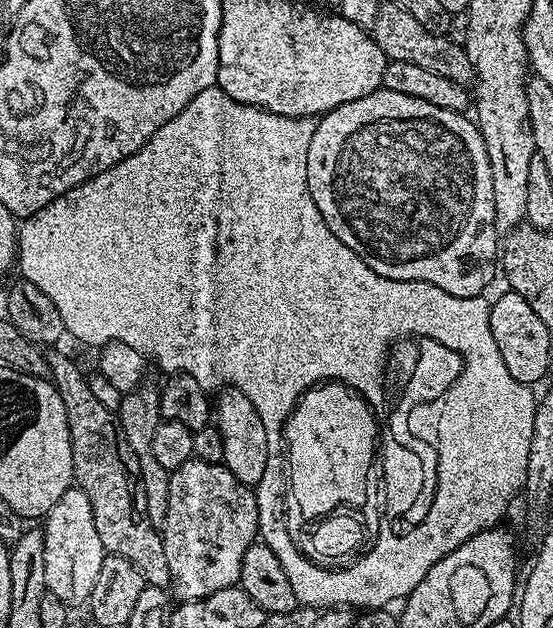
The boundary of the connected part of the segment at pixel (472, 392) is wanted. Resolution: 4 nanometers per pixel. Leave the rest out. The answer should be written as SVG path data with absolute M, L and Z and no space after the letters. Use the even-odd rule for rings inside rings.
M214 85L198 92L194 100L174 116L174 120L166 120L138 152L126 156L118 164L98 172L90 180L70 188L62 196L58 196L49 206L39 210L37 214L23 219L18 226L18 237L16 240L16 252L18 255L18 274L25 282L35 284L37 288L42 288L50 300L54 300L54 308L58 308L58 316L62 316L62 324L69 335L73 334L80 342L85 342L88 346L99 348L105 342L121 342L130 344L134 352L144 355L149 363L156 362L160 370L165 370L165 375L185 374L194 377L201 388L207 392L219 392L225 388L231 388L242 392L250 404L258 412L262 420L262 428L266 428L266 444L268 445L268 455L266 456L266 472L262 472L262 480L255 486L256 503L258 504L258 524L260 525L259 537L272 549L274 556L282 560L282 568L286 568L286 576L290 576L290 584L294 588L294 596L297 603L302 606L347 606L349 608L388 608L393 604L392 601L403 600L408 597L418 584L456 546L461 546L470 536L474 536L483 530L490 530L501 525L504 513L508 510L508 505L512 502L512 497L519 495L524 489L526 480L526 460L530 460L530 436L534 436L534 412L536 411L537 395L532 395L533 387L526 382L514 380L510 376L510 371L506 369L506 363L502 361L502 352L498 352L498 344L494 340L494 332L490 332L490 302L487 297L477 296L475 298L463 298L462 296L450 296L450 292L442 292L429 282L403 282L402 280L390 280L386 276L378 276L362 256L350 252L334 232L322 220L322 212L318 212L318 204L314 204L314 196L310 196L310 188L306 180L306 152L310 140L314 140L316 131L316 118L295 118L294 116L282 116L269 110L263 110L250 104L242 104L226 92L222 92L220 86ZM376 437L380 437L380 466L388 473L388 478L380 478L376 471Z

